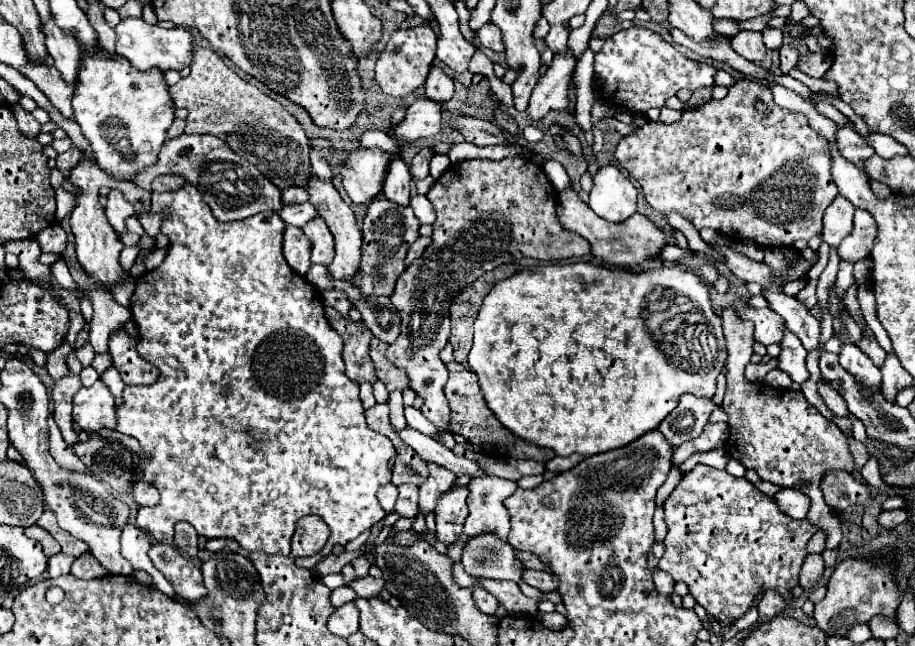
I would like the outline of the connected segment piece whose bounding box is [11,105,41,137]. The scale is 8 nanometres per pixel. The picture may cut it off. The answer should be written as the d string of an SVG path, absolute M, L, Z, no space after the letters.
M13 105L11 109L13 109L13 113L15 113L17 125L19 125L19 129L21 129L23 135L27 135L27 137L37 137L37 135L41 133L41 123L37 123L29 111L21 109L19 105Z

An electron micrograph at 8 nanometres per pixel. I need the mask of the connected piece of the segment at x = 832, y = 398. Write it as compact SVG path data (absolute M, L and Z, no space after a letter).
M819 381L819 383L817 383L817 391L819 391L819 395L823 397L825 405L827 405L835 415L839 415L839 417L847 417L847 415L849 415L849 409L847 409L845 401L839 397L839 393L837 393L835 389L831 389L831 385L825 385L823 381Z

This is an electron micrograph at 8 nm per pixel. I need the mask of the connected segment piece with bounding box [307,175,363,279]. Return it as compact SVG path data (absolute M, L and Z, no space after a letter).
M311 175L309 177L309 183L307 183L307 193L309 193L309 203L317 209L319 217L325 219L327 227L331 229L333 237L335 237L335 259L331 265L327 265L327 273L329 275L337 275L339 279L349 279L351 275L357 273L359 269L359 257L361 257L361 241L363 241L363 235L357 227L357 221L355 221L355 215L353 211L345 205L345 201L341 199L341 195L337 193L337 189L327 183L327 181L321 181L317 175Z

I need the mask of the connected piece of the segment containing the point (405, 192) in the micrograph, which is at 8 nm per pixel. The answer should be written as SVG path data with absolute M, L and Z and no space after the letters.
M395 157L389 165L389 173L385 179L385 191L383 195L397 203L397 205L409 205L409 195L411 195L411 175L407 171L407 165L401 157Z

